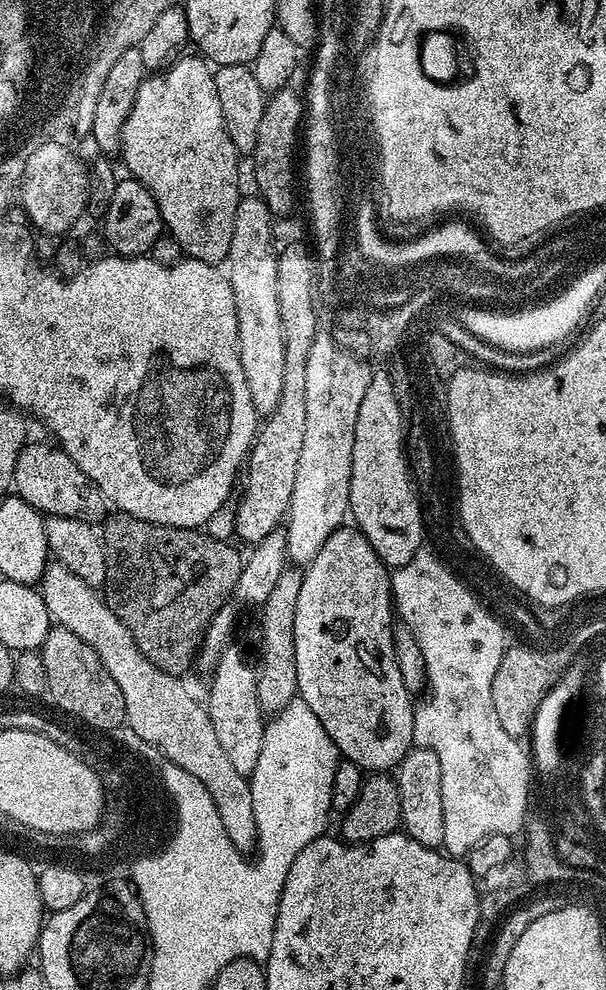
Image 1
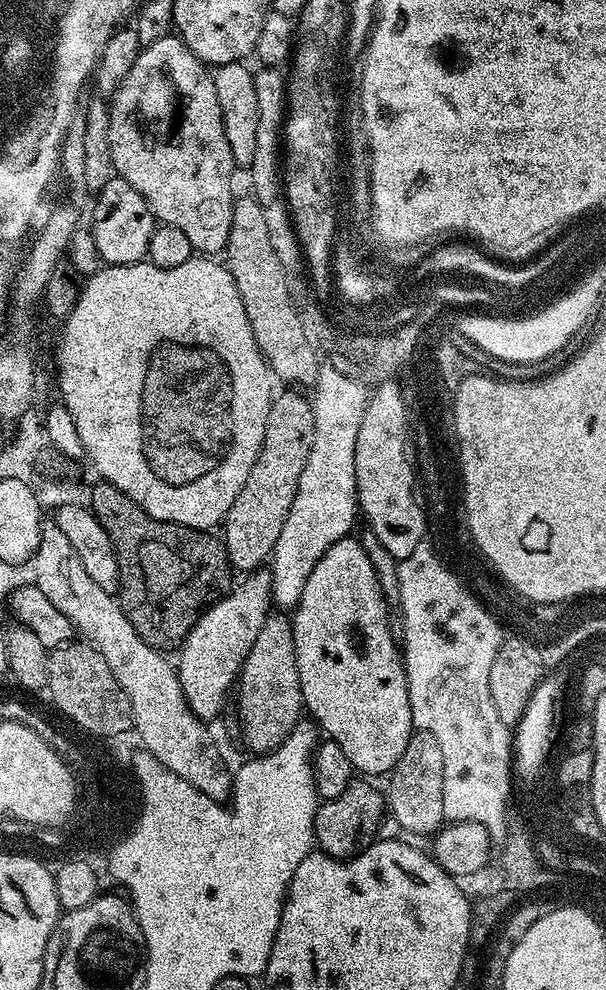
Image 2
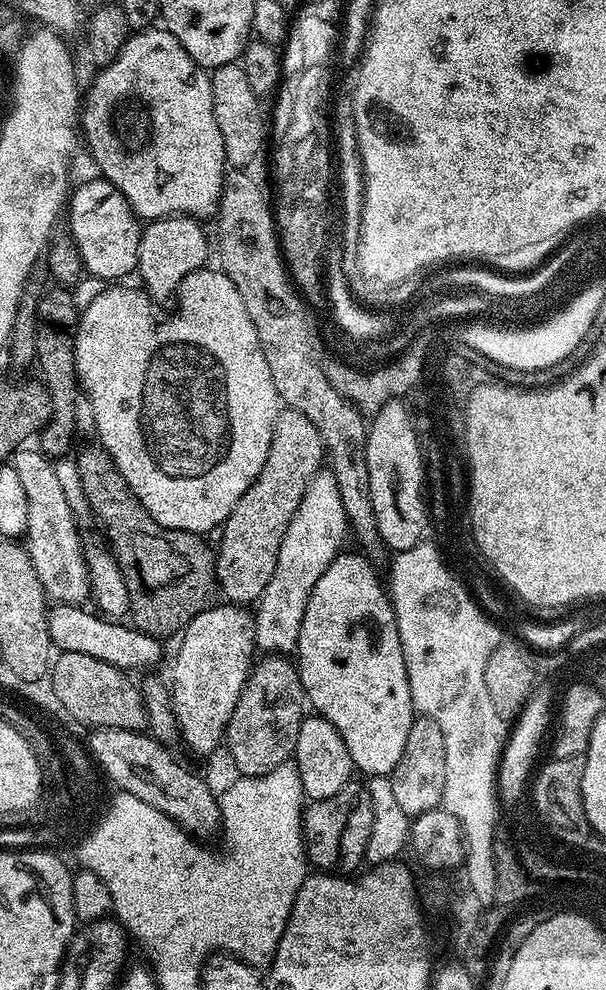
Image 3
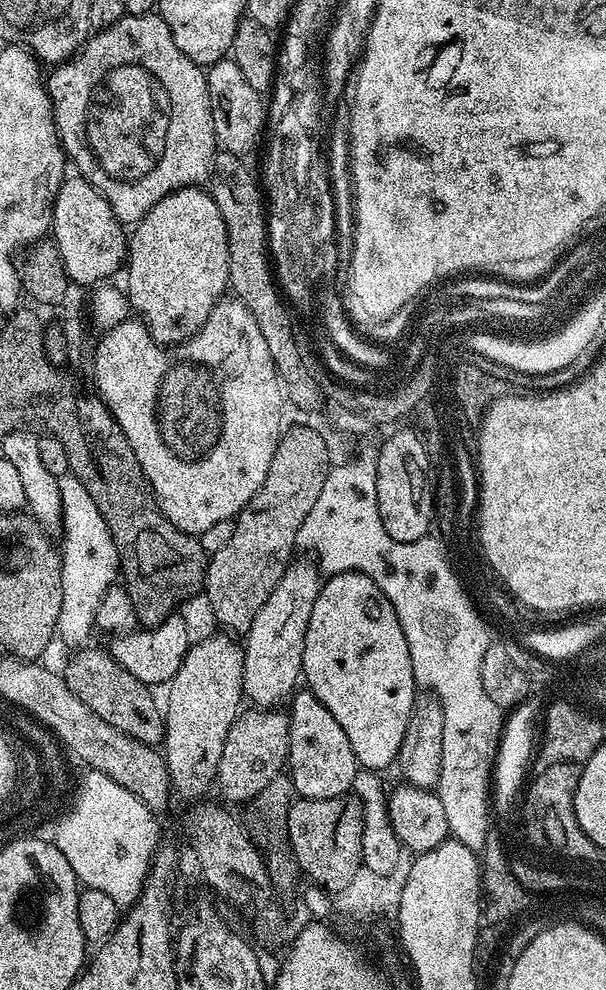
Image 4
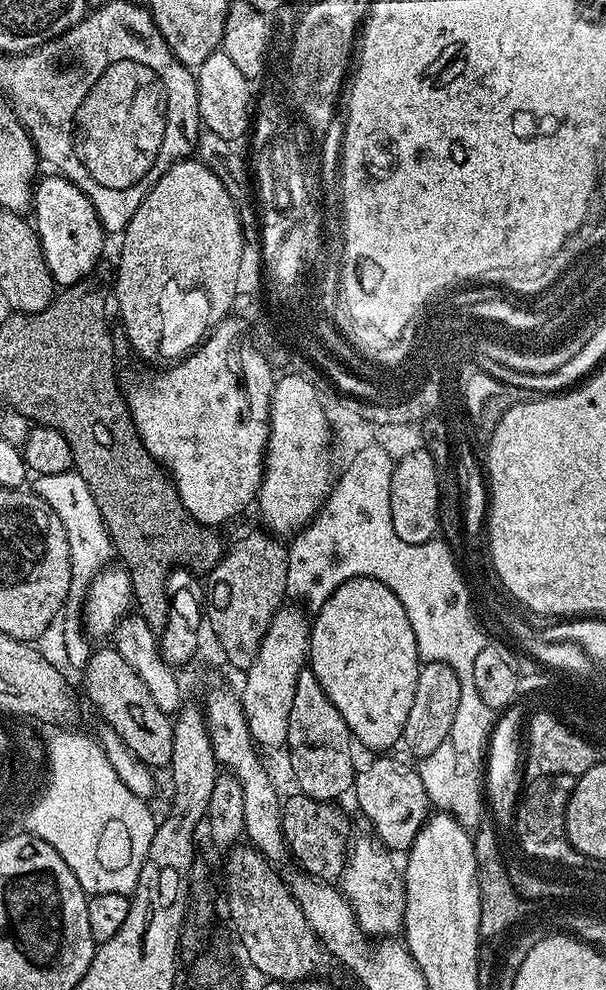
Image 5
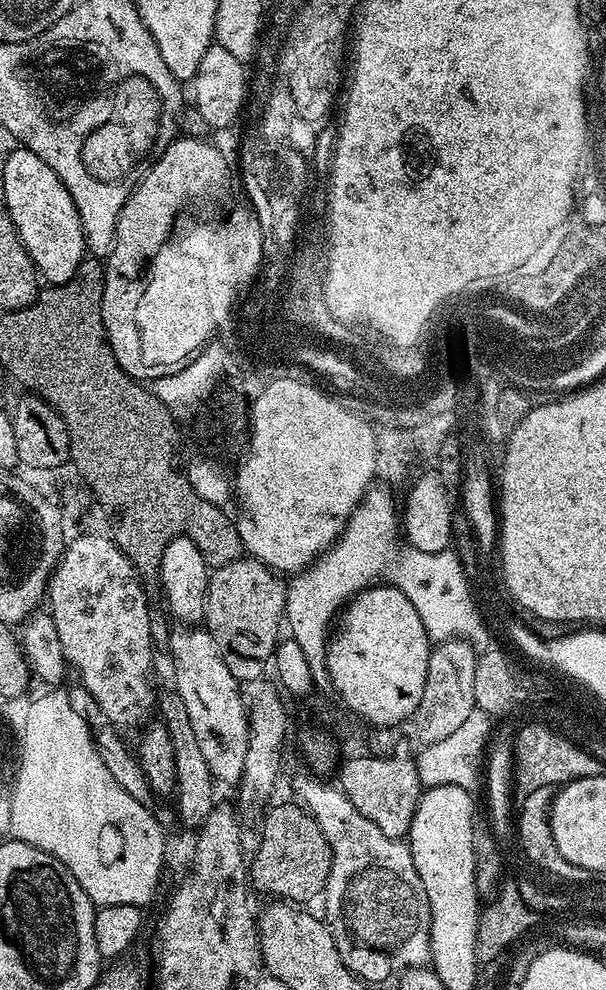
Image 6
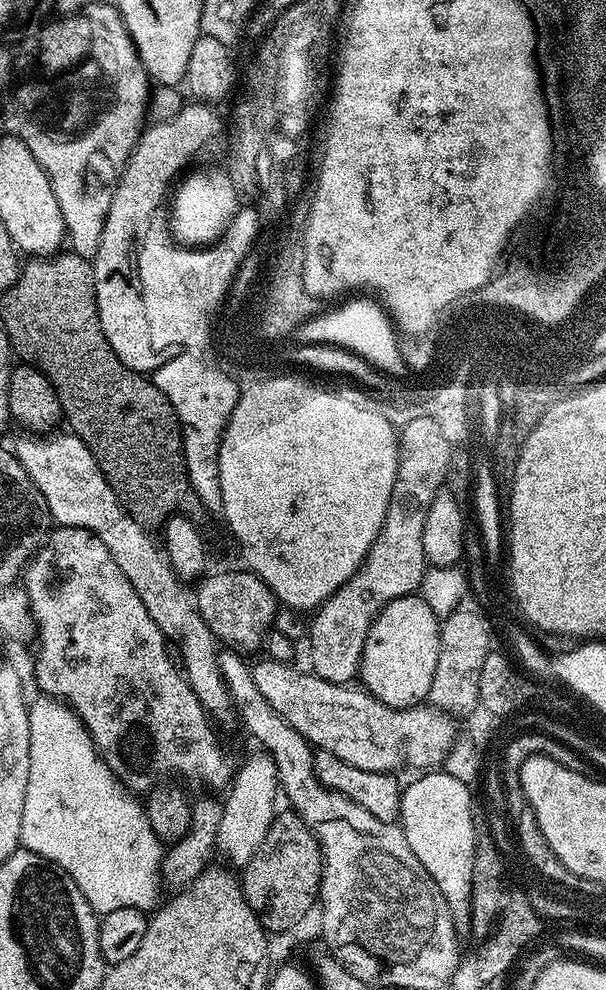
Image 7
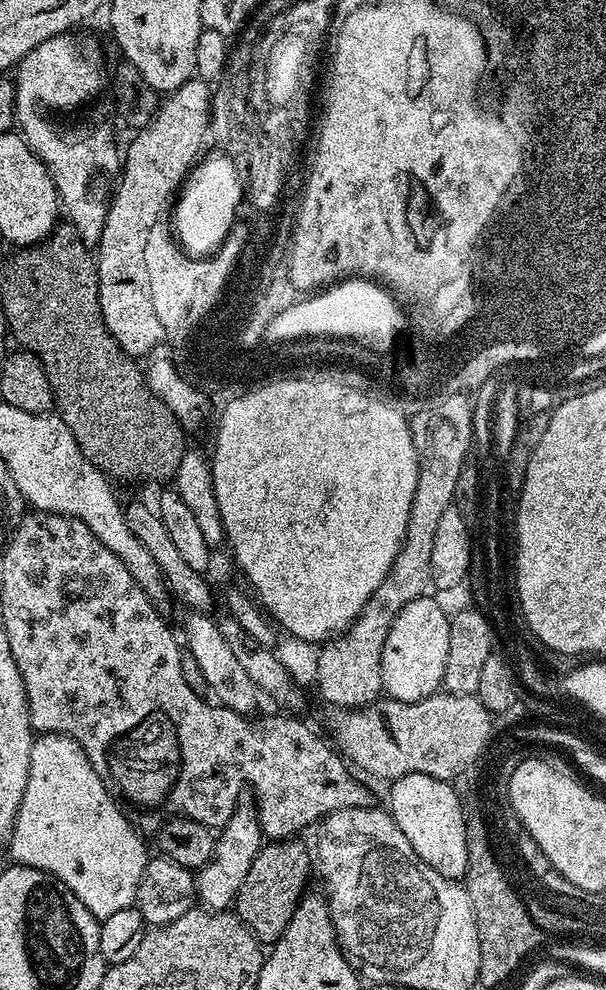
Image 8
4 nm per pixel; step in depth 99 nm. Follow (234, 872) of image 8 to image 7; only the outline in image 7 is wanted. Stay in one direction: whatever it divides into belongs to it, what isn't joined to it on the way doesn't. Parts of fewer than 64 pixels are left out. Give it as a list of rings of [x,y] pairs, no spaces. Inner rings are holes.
[[[256,750],[256,753],[248,761],[237,767],[232,783],[226,789],[226,795],[222,803],[222,822],[218,825],[218,838],[216,839],[216,852],[224,855],[229,860],[229,865],[243,866],[258,854],[258,846],[262,846],[262,838],[266,838],[266,830],[274,822],[278,815],[276,808],[276,795],[281,795],[282,789],[278,770],[267,752]]]

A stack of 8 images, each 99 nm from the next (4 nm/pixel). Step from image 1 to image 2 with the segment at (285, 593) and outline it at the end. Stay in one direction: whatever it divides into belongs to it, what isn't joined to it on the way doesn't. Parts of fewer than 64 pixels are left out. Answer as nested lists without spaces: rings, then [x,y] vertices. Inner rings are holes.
[[[269,614],[262,630],[258,630],[258,638],[254,638],[254,646],[250,646],[250,654],[240,668],[238,692],[239,688],[240,732],[245,746],[252,754],[273,752],[292,733],[305,711],[292,622],[287,615]]]

